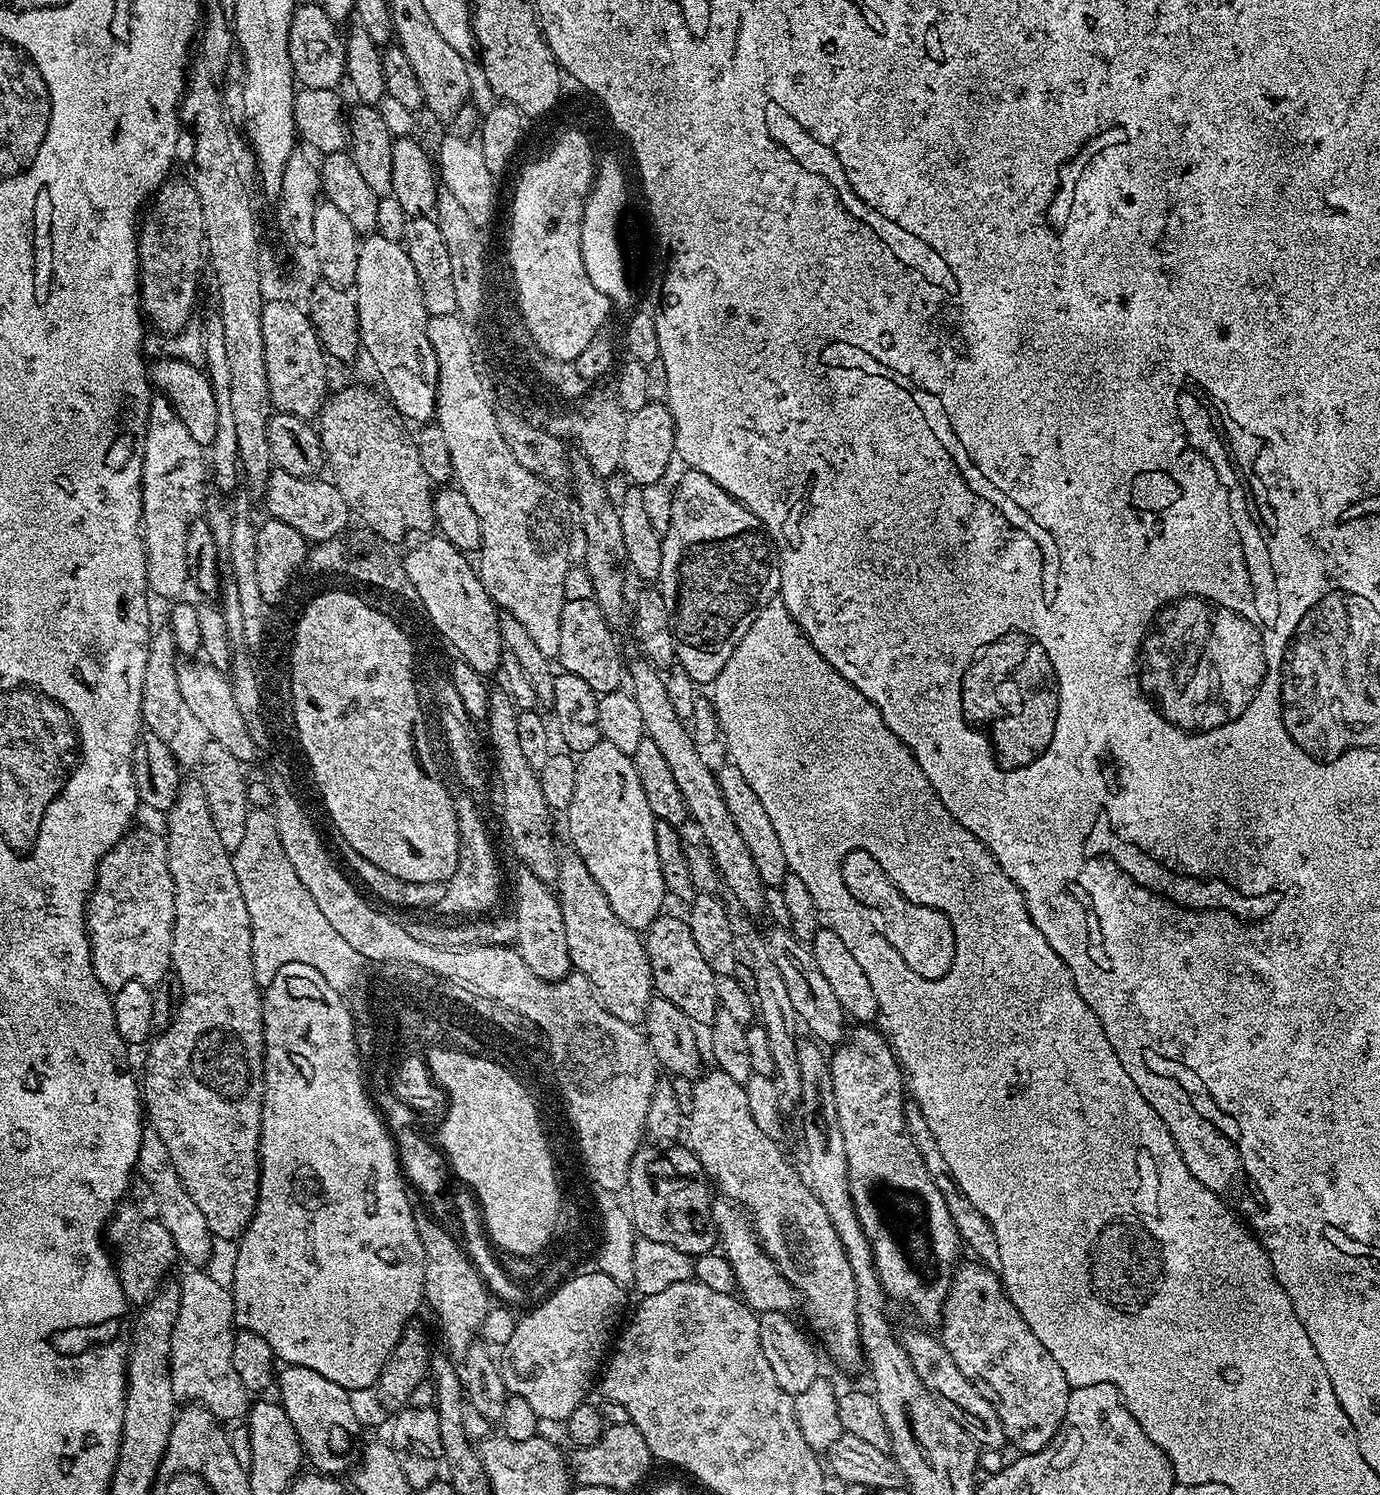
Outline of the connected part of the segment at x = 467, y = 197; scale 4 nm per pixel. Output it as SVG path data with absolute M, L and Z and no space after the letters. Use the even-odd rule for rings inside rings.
M472 106L465 107L458 117L458 123L452 127L454 127L452 132L446 133L441 138L440 149L434 152L434 160L438 165L438 180L443 188L450 190L450 194L454 194L454 198L462 206L462 210L466 210L470 222L474 222L478 226L485 226L484 224L491 222L492 211L496 208L496 184L492 181L495 180L493 172L486 170L486 161L482 158L482 142L478 131L478 112L476 116Z

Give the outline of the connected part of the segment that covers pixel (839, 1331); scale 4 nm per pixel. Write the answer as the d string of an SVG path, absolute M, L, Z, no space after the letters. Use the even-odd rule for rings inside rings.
M719 1070L711 1071L705 1071L692 1085L692 1111L686 1116L688 1144L692 1147L697 1162L716 1179L715 1187L720 1187L725 1192L721 1193L731 1203L743 1208L750 1217L764 1253L796 1289L802 1308L804 1304L808 1311L809 1322L820 1335L820 1340L824 1343L825 1350L832 1355L833 1362L844 1368L852 1368L862 1360L860 1327L856 1321L854 1270L850 1270L850 1262L846 1262L846 1250L842 1250L842 1242L838 1242L838 1234L830 1222L830 1214L826 1214L822 1202L818 1202L813 1194L811 1183L805 1182L802 1176L800 1181L799 1174L784 1157L781 1145L762 1134L762 1130L758 1130L758 1125L750 1114L750 1102L746 1102L744 1085L734 1082L730 1074Z

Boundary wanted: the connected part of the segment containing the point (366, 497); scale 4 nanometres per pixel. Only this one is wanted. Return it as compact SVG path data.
M344 388L341 392L335 392L325 399L324 407L318 413L318 433L327 467L332 467L330 479L342 498L346 498L349 513L356 515L357 512L364 523L361 525L367 531L377 532L383 540L389 542L402 539L404 532L431 533L436 523L432 509L434 485L430 478L426 478L426 470L422 470L415 435L411 431L408 433L409 425L404 417L387 395L379 391L376 393L368 388Z

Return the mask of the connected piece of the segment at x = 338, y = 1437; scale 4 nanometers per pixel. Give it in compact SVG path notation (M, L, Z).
M293 1364L279 1369L278 1388L279 1384L278 1402L286 1410L298 1434L307 1463L315 1471L335 1477L339 1477L340 1472L346 1471L348 1467L351 1469L354 1460L351 1460L348 1455L352 1452L356 1431L361 1431L362 1425L356 1420L354 1406L350 1406L349 1389L338 1386L338 1382L330 1382L322 1378L322 1374L306 1366Z

